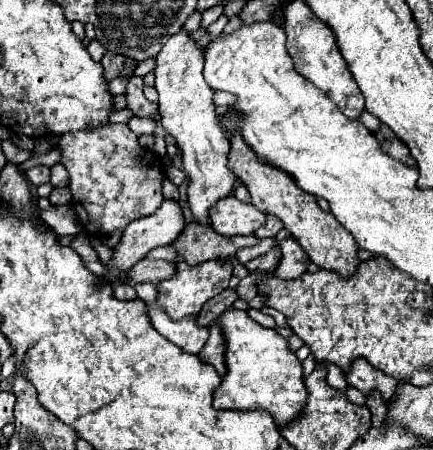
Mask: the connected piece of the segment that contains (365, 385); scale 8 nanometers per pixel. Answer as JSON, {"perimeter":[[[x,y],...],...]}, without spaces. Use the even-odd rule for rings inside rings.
{"perimeter":[[[355,360],[355,364],[351,364],[351,372],[347,372],[347,384],[355,386],[363,394],[367,394],[371,390],[379,390],[383,400],[389,402],[395,394],[397,380],[379,372],[377,368],[371,368],[371,364],[367,364],[367,360]]]}

